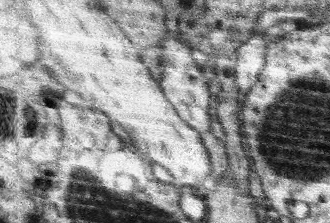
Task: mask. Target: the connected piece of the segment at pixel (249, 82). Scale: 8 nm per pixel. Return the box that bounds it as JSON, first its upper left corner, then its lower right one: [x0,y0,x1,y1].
[236,31,269,95]

